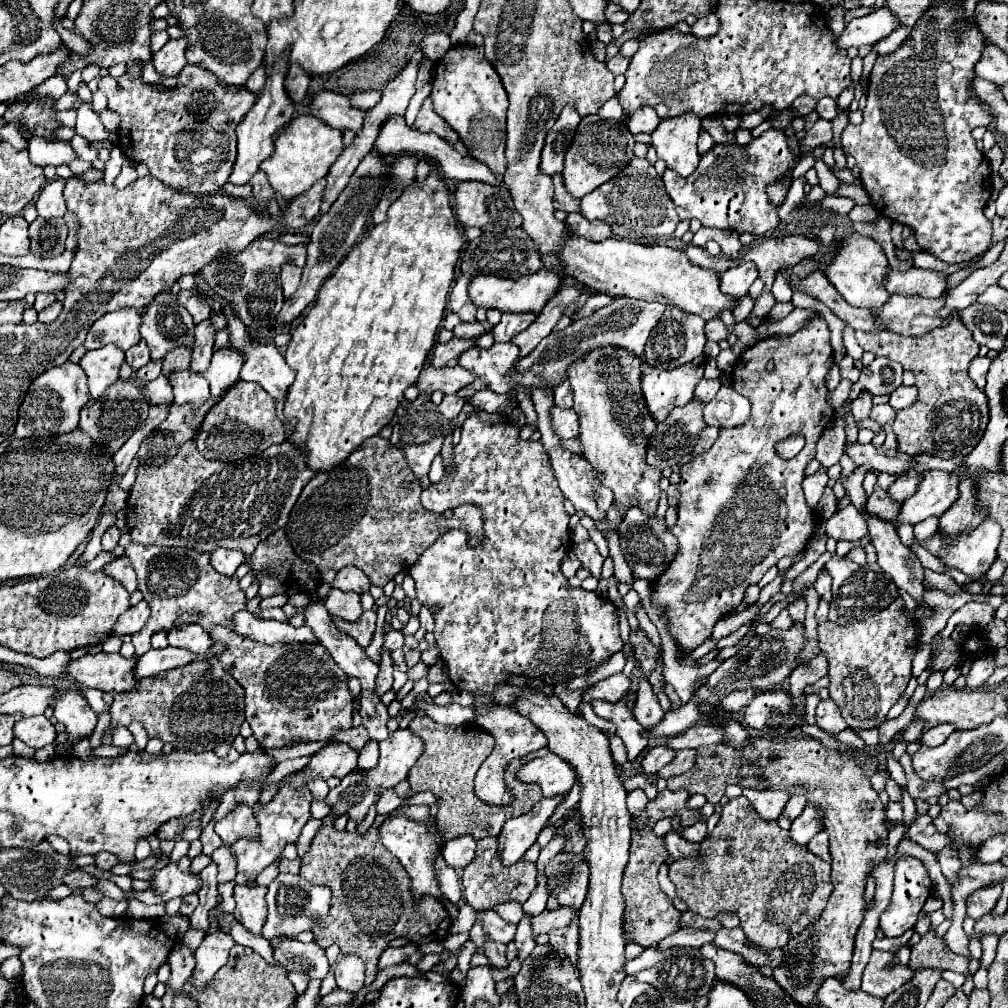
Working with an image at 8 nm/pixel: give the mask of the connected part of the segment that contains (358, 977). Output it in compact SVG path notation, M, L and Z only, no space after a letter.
M344 955L334 967L334 977L340 989L358 993L364 987L364 961L358 955Z

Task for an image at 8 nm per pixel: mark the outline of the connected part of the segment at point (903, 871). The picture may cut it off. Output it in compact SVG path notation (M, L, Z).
M898 859L892 901L882 913L882 931L886 937L900 937L916 925L918 913L922 911L930 889L930 875L920 859Z

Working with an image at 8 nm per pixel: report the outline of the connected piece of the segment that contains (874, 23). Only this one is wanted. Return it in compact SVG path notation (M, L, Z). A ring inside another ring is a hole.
M880 7L876 11L872 11L870 15L852 19L844 31L840 35L836 35L834 45L838 49L848 49L848 47L862 47L862 45L874 45L876 41L880 41L882 37L890 35L894 29L898 27L896 17Z

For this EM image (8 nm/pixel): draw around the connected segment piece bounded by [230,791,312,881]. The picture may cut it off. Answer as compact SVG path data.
M278 791L276 797L266 807L256 807L256 819L260 823L260 837L258 839L238 839L230 851L236 857L236 871L246 875L248 881L256 881L258 873L268 867L276 857L280 857L286 843L296 843L300 837L302 827L310 819L310 791Z

